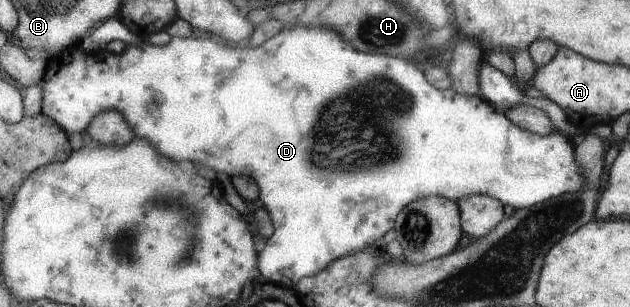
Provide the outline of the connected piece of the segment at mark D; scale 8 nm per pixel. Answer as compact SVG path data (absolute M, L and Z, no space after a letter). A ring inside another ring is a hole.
M291 25L291 28L282 28L275 36L255 48L251 48L251 46L233 48L231 45L219 44L212 38L191 38L190 36L187 38L171 37L167 44L162 46L149 44L145 39L140 39L137 46L125 44L125 48L119 53L109 53L104 49L91 54L89 51L79 51L77 46L66 47L49 60L45 74L37 86L41 88L40 113L58 123L68 135L80 134L86 130L86 126L90 124L94 116L97 116L97 113L102 113L103 110L118 110L129 123L130 129L134 131L134 136L145 138L147 142L151 143L151 146L155 146L155 150L159 150L159 154L165 154L175 160L199 162L203 166L213 168L215 172L219 170L229 176L233 176L233 174L251 176L259 186L259 196L255 204L263 202L265 210L269 212L271 218L275 218L275 222L273 222L275 230L269 238L265 239L265 246L259 252L258 270L265 282L285 289L293 290L297 281L303 277L315 276L337 258L362 251L363 248L371 249L371 244L375 240L379 240L389 228L394 227L394 220L398 213L417 198L438 196L451 200L451 202L457 202L463 197L470 197L471 194L483 194L483 196L495 198L497 202L502 202L503 206L509 204L516 209L538 205L539 202L559 198L563 194L575 194L577 190L583 190L583 186L587 186L583 168L576 161L575 140L568 139L559 131L541 135L523 130L478 95L457 94L451 88L443 90L433 88L411 62L407 62L401 57L363 54L362 51L355 50L338 31L321 28L321 26L307 28ZM393 114L399 116L397 118L399 124L395 128L389 128L385 122Z

